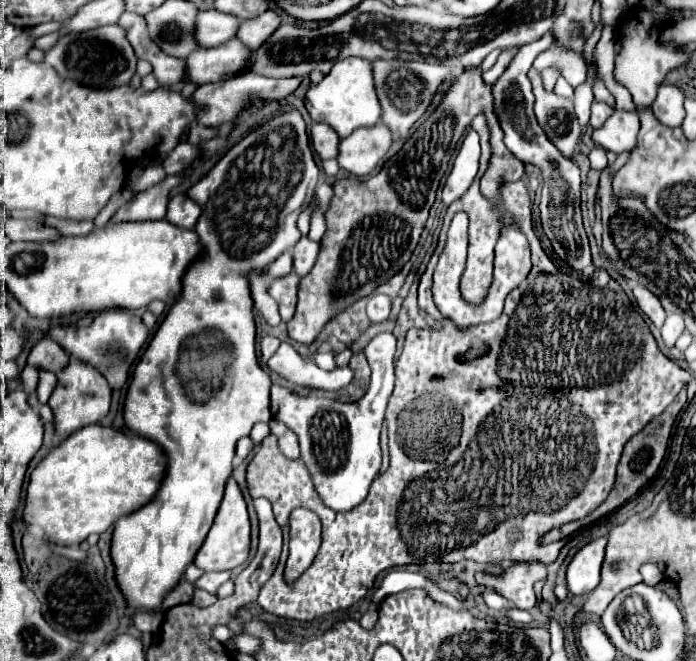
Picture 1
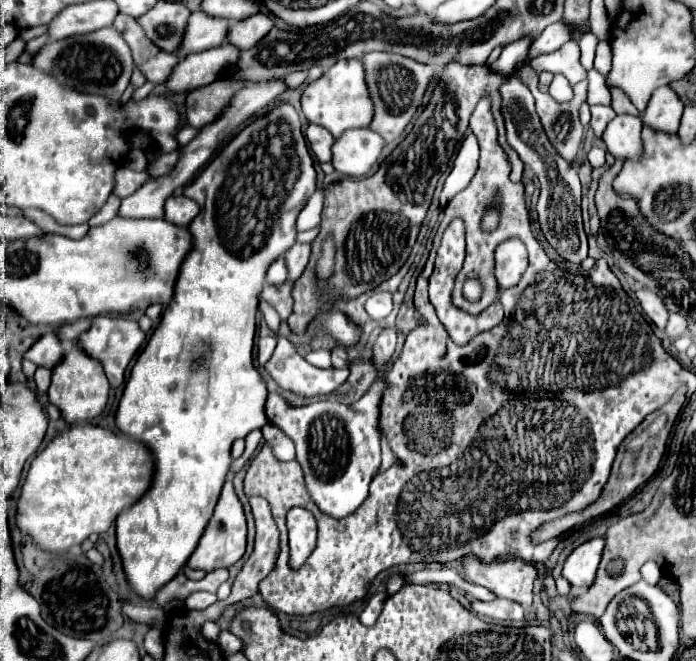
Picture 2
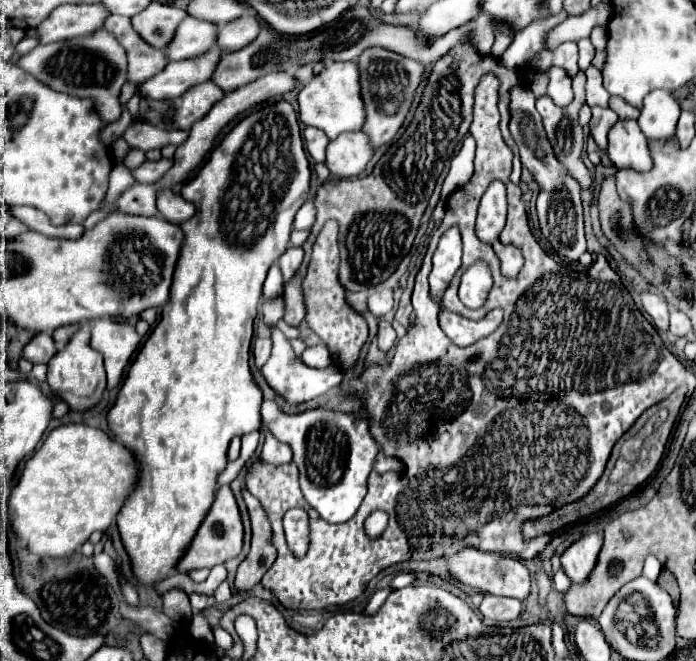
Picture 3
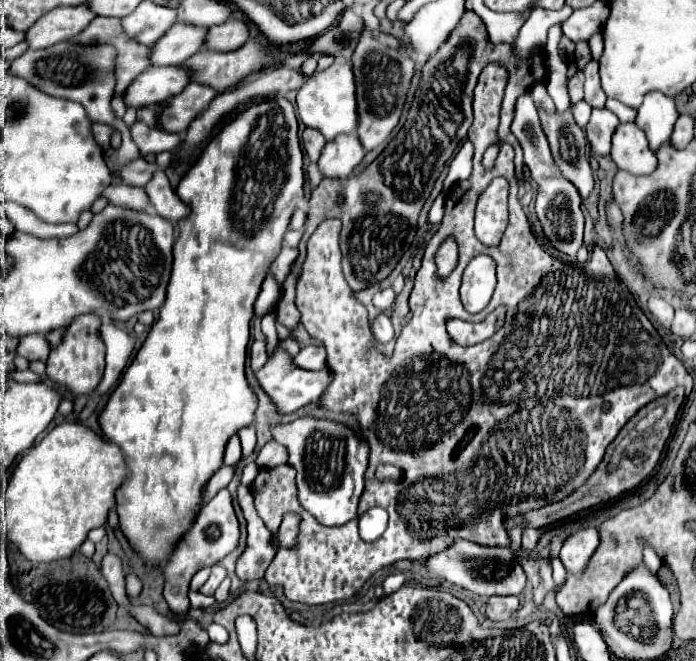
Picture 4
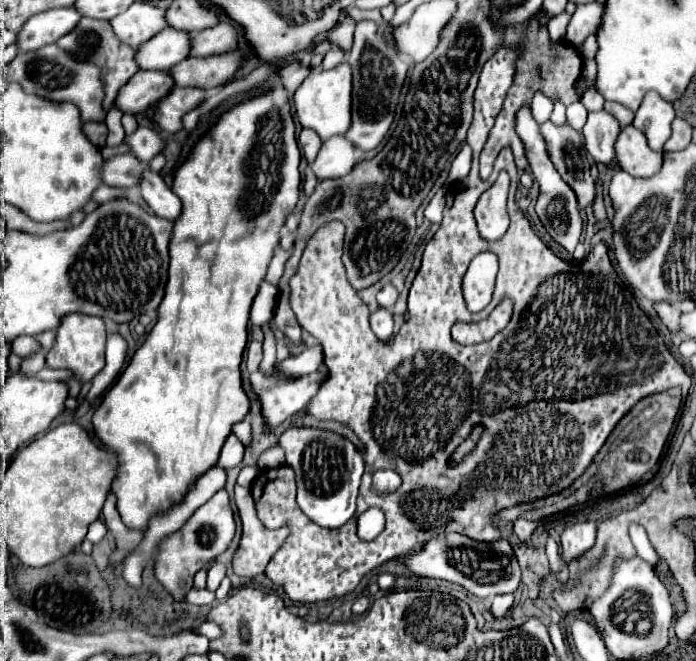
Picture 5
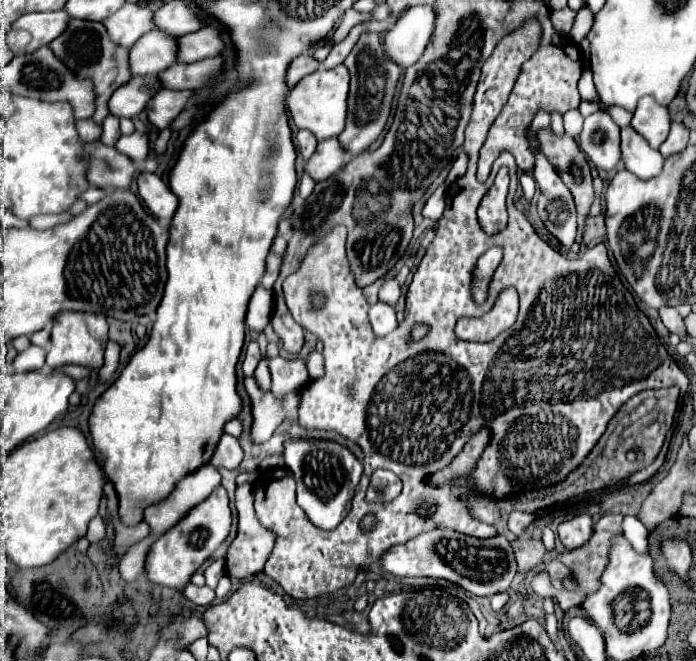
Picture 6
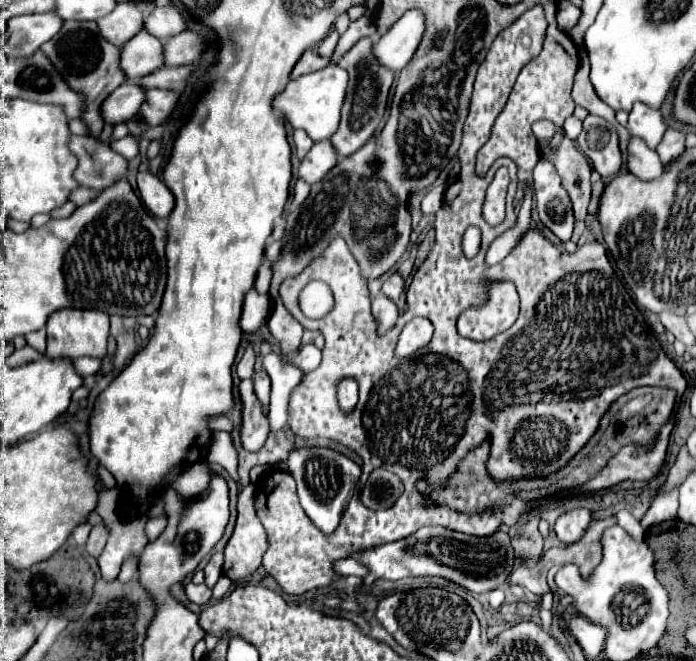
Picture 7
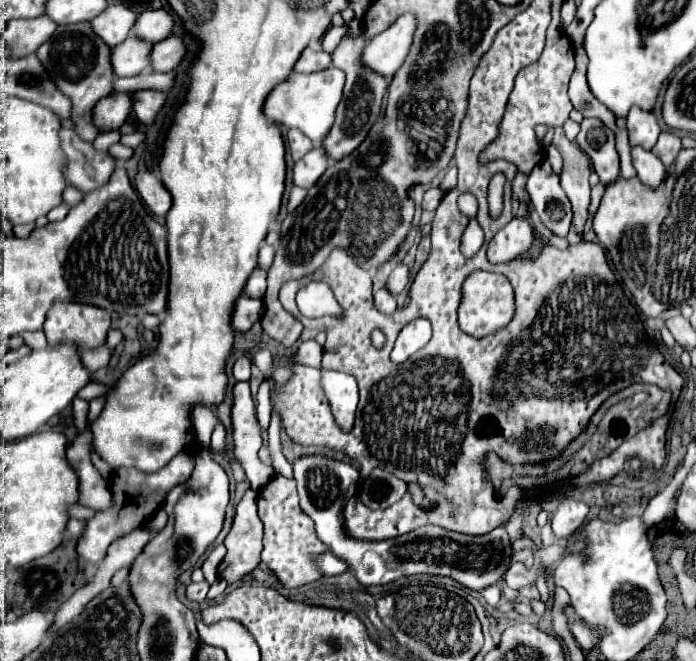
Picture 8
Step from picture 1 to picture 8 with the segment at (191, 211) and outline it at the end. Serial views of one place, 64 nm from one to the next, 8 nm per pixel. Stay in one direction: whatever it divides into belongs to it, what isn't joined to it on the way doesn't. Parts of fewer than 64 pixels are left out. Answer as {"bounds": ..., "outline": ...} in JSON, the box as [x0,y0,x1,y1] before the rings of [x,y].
{"bounds":[134,170,172,218],"outline":[[[146,170],[138,172],[134,180],[135,190],[148,210],[160,218],[164,218],[172,206],[172,196],[164,188],[162,180]]]}

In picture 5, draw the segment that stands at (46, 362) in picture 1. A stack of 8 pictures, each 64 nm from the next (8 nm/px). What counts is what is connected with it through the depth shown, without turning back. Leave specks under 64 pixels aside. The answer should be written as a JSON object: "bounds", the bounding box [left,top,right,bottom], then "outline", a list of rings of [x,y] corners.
{"bounds":[12,336,42,358],"outline":[[[18,336],[14,342],[12,342],[12,352],[18,354],[20,358],[26,358],[30,354],[36,354],[40,352],[42,346],[38,344],[38,340],[34,336]]]}

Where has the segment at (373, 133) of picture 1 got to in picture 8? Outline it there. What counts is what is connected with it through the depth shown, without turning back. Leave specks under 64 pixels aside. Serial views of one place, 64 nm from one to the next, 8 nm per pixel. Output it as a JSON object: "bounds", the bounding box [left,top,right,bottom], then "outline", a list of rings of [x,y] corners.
{"bounds":[294,146,330,188],"outline":[[[316,146],[312,148],[302,160],[298,160],[294,164],[294,184],[302,186],[302,188],[310,188],[318,182],[318,178],[326,172],[330,164],[330,158],[324,150],[324,146]]]}

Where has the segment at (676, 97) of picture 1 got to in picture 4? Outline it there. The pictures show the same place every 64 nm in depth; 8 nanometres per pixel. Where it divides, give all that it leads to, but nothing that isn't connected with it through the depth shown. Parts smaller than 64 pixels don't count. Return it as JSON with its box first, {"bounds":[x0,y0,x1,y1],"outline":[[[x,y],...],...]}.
{"bounds":[636,92,678,150],"outline":[[[648,92],[638,108],[636,124],[644,130],[650,148],[658,150],[660,144],[670,140],[676,118],[678,112],[672,98],[664,96],[662,92]]]}

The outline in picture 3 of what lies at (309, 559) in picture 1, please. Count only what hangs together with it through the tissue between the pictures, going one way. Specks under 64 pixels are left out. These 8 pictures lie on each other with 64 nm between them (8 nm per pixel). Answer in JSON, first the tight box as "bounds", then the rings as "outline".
{"bounds":[284,508,310,558],"outline":[[[290,508],[284,516],[284,532],[294,556],[302,558],[308,552],[308,544],[310,544],[308,514],[302,508]]]}

